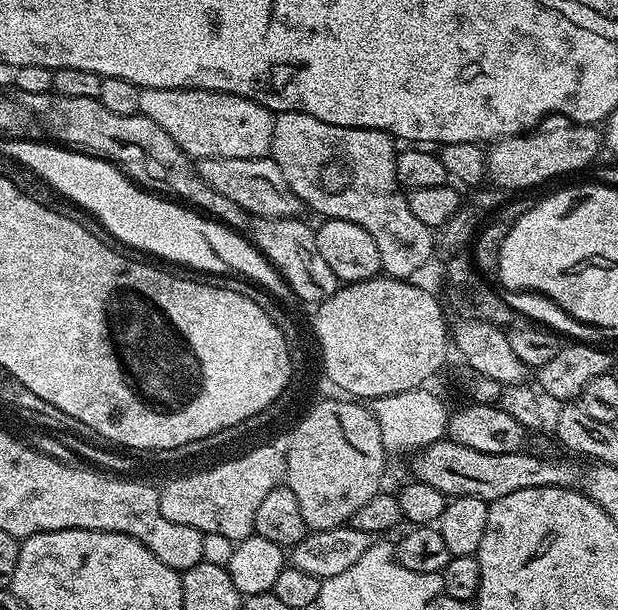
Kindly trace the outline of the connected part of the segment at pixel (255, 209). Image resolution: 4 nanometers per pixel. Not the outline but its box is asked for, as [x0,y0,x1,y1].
[197,155,305,220]

